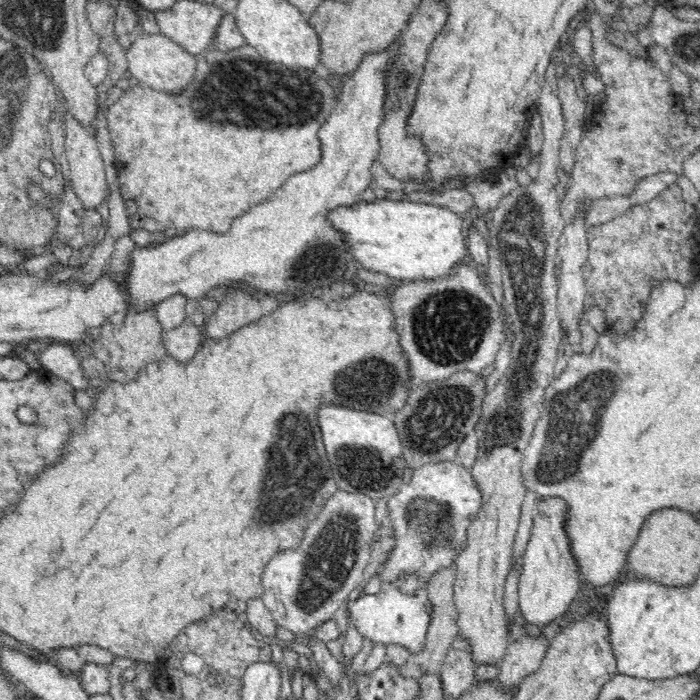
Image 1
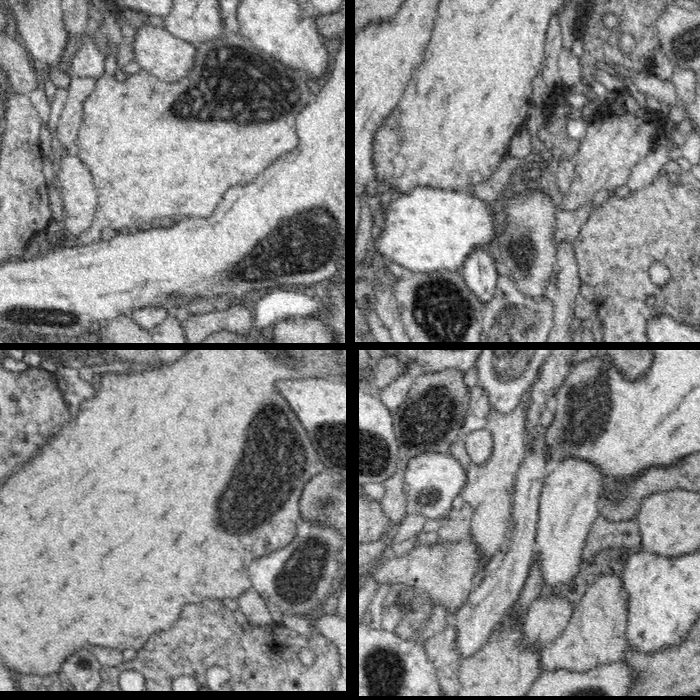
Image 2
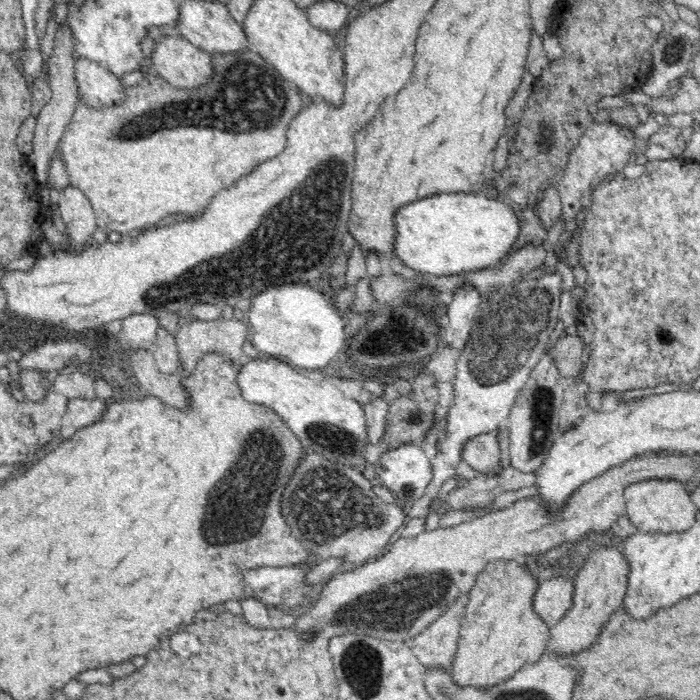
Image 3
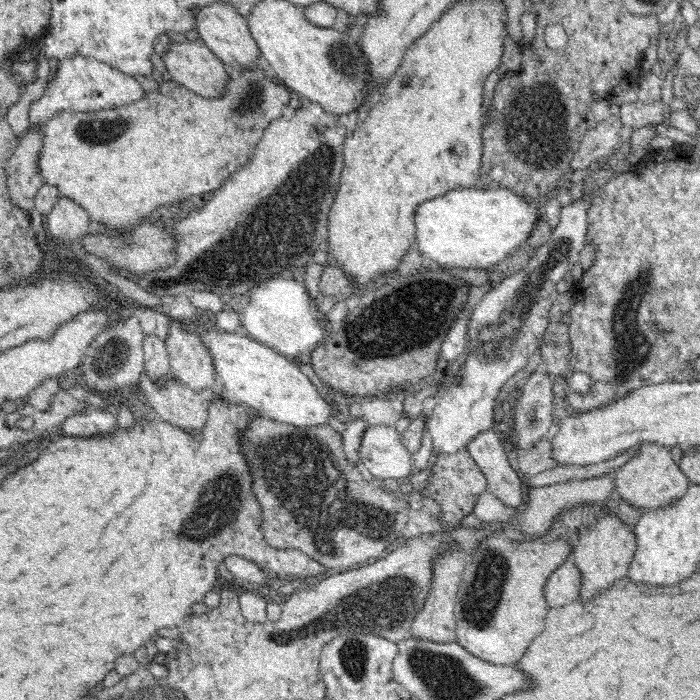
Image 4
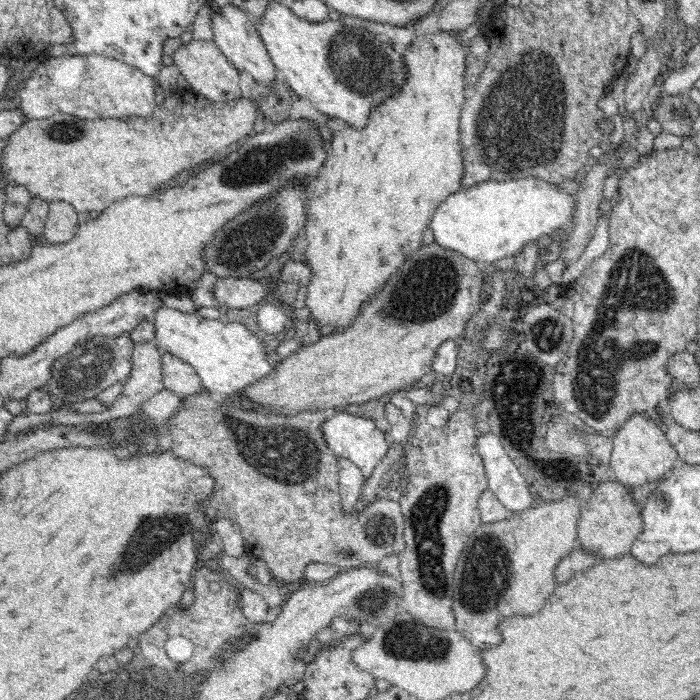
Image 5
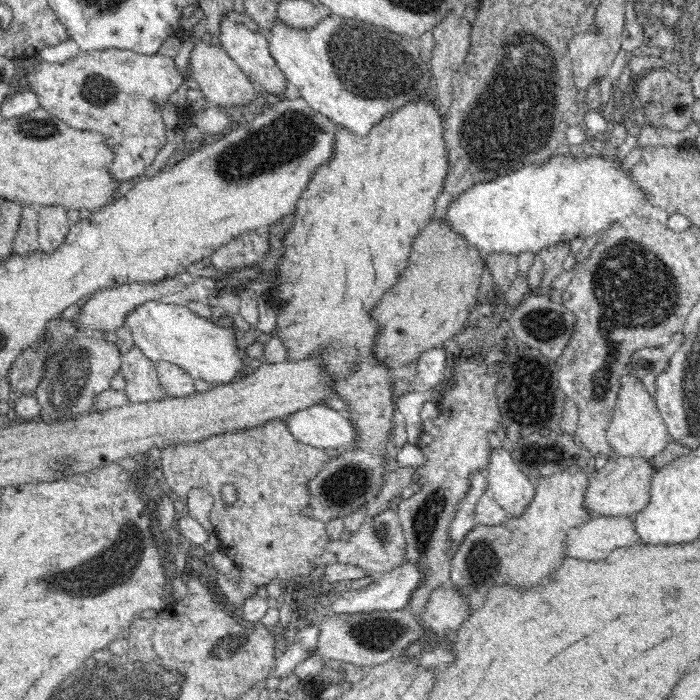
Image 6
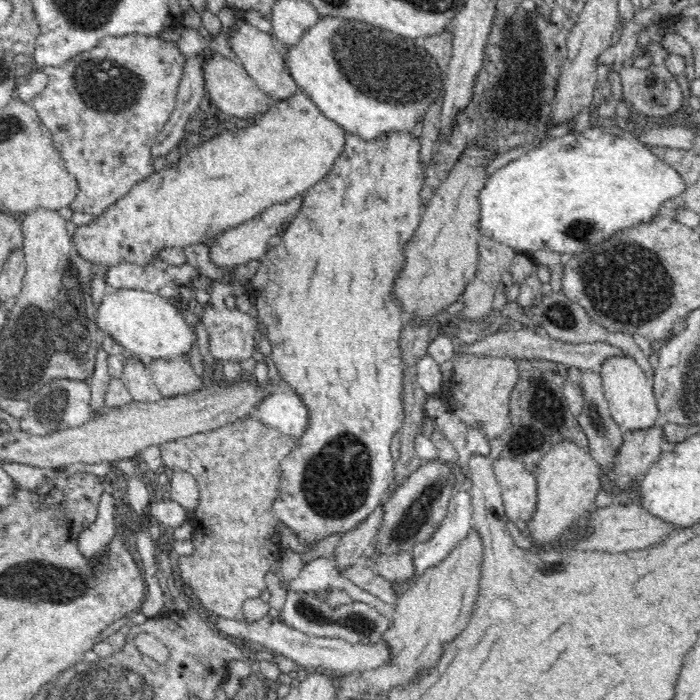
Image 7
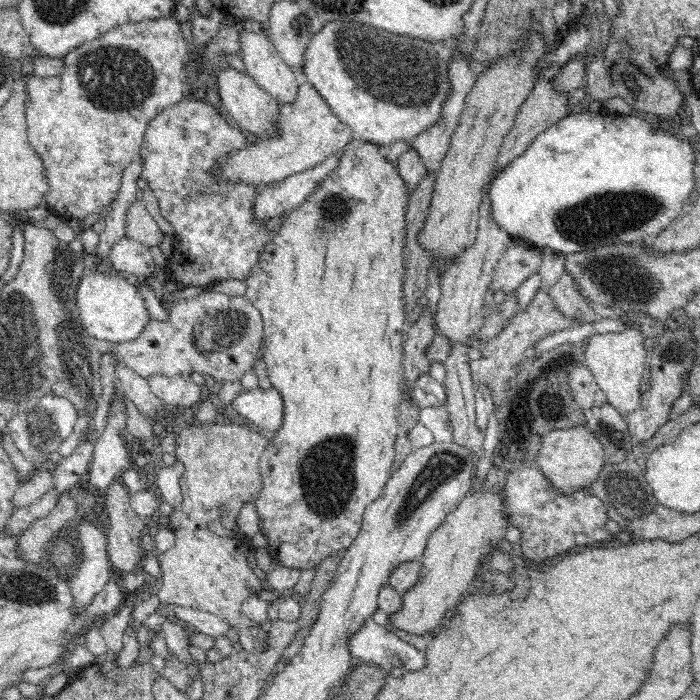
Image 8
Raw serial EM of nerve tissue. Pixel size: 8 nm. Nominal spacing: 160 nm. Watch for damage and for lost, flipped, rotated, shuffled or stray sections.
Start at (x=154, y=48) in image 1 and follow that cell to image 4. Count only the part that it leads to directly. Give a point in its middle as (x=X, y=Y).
(x=190, y=64)

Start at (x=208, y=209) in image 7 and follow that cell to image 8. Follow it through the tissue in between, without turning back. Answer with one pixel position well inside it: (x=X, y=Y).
(x=308, y=132)

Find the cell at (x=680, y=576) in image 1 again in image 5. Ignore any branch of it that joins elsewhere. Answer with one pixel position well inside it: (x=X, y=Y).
(x=641, y=454)

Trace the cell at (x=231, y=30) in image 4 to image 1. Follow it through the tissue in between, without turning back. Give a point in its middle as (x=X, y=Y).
(x=193, y=25)

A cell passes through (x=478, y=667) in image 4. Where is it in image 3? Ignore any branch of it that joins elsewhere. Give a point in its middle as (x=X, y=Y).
(x=538, y=695)

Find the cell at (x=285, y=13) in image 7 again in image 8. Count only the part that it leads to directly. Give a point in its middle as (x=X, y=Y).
(x=291, y=27)

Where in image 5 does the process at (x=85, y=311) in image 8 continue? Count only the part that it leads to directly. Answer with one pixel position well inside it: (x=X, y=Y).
(x=227, y=356)

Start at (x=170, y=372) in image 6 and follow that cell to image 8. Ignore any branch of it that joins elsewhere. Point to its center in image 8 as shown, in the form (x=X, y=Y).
(x=181, y=392)

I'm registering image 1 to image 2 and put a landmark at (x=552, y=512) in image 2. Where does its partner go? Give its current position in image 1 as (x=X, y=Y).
(x=543, y=517)

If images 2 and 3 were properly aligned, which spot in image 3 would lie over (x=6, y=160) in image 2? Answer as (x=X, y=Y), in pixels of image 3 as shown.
(x=11, y=168)

